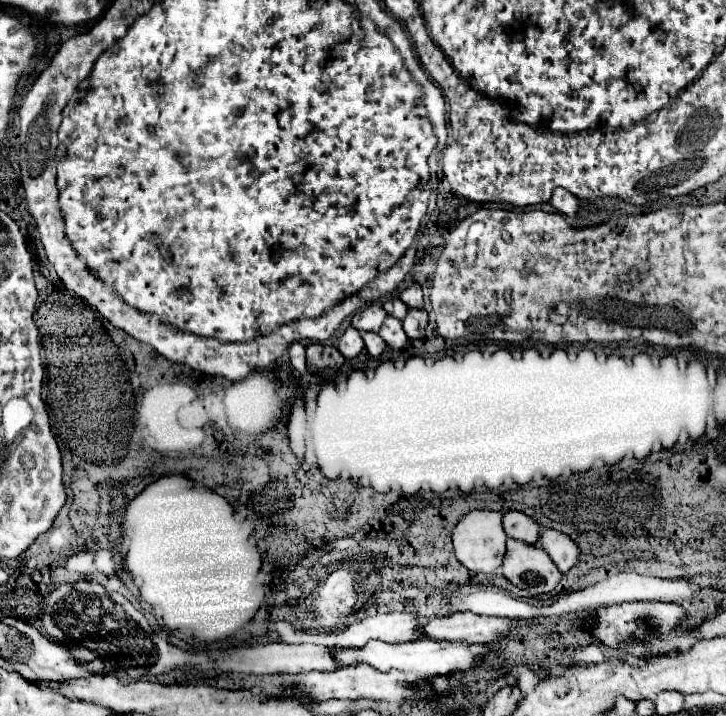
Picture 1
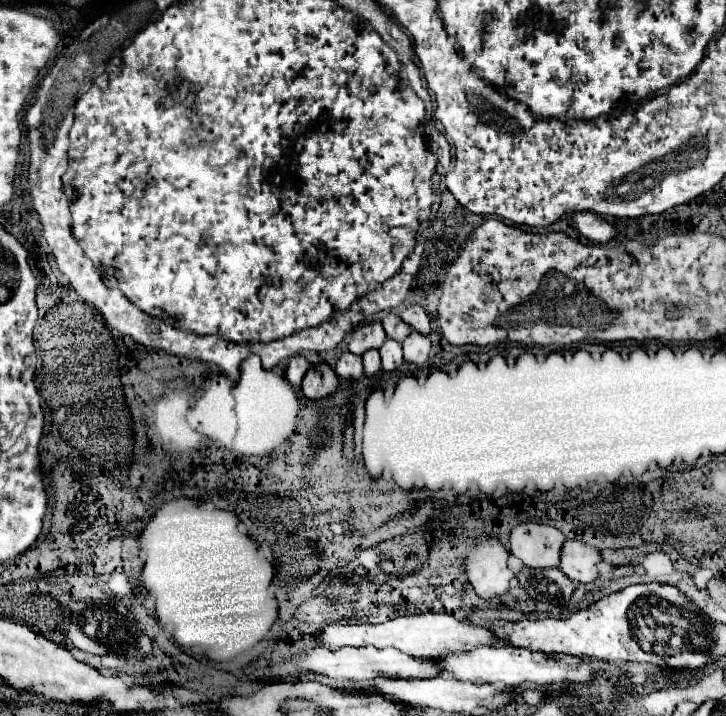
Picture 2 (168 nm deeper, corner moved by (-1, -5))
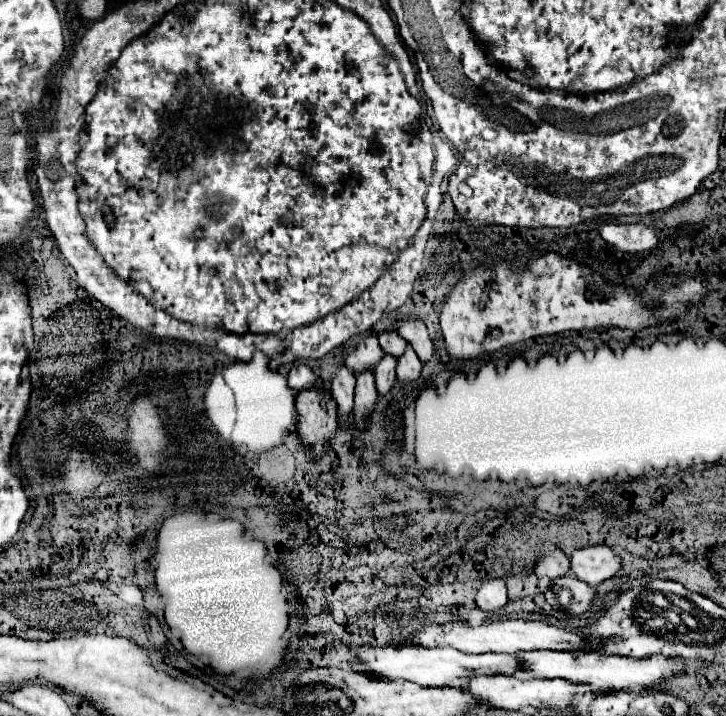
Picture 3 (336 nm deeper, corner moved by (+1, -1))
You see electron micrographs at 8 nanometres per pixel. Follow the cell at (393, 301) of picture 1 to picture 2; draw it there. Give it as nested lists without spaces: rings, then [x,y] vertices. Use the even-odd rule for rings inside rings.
[[[388,313],[388,315],[382,319],[382,325],[384,325],[386,335],[388,335],[390,339],[400,341],[400,343],[402,343],[402,341],[410,335],[410,331],[412,331],[398,315],[392,315],[392,313]]]

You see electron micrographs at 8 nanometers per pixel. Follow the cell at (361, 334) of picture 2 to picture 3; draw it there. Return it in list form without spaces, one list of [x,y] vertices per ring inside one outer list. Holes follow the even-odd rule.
[[[364,335],[358,341],[356,349],[346,355],[344,363],[354,373],[360,373],[362,369],[374,369],[374,365],[380,361],[380,357],[384,357],[384,351],[380,349],[380,343],[378,343],[376,335]]]

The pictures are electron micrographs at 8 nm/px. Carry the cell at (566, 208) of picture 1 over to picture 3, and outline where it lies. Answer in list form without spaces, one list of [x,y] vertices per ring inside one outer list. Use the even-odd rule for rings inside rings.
[[[604,223],[598,227],[600,237],[612,245],[618,251],[626,253],[642,253],[648,249],[654,249],[658,243],[656,233],[646,227],[646,225],[614,225],[614,223]]]

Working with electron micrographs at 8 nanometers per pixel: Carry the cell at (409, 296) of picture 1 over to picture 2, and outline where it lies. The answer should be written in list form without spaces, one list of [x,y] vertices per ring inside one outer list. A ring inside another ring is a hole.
[[[410,305],[400,313],[400,319],[404,323],[408,323],[414,331],[418,331],[420,335],[430,335],[430,319],[426,317],[424,309],[420,305]]]

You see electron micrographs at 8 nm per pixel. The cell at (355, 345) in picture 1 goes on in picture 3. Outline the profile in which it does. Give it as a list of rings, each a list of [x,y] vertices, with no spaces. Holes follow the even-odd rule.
[[[346,365],[338,367],[338,373],[332,379],[332,397],[338,403],[338,413],[340,413],[342,421],[352,411],[352,405],[354,405],[354,385],[356,385],[356,375]]]

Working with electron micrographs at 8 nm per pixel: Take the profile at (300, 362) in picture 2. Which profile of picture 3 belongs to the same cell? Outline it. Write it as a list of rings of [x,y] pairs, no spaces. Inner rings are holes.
[[[294,365],[288,373],[288,385],[296,391],[302,391],[302,389],[308,389],[316,383],[316,377],[312,373],[310,367],[306,365]]]

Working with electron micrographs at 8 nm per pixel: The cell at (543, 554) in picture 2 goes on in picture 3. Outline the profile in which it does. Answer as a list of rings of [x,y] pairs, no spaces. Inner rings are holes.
[[[554,549],[552,553],[544,553],[544,557],[536,557],[534,573],[538,577],[558,579],[562,575],[568,575],[568,571],[570,571],[570,561],[560,549]]]

